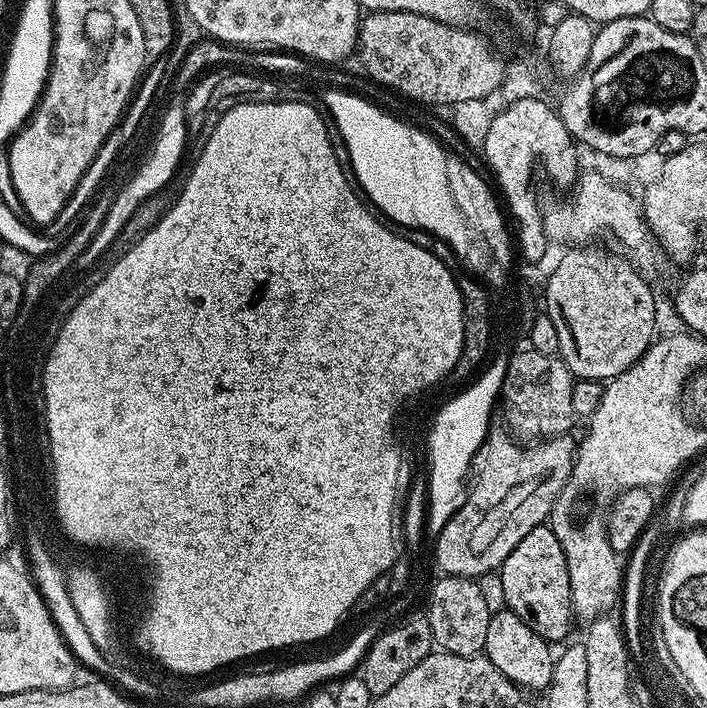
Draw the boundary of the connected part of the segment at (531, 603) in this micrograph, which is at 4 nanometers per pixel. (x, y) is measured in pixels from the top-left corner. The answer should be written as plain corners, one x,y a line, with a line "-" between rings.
541,526
530,530
514,550
506,558
506,562
500,565
498,574
502,578
502,590
506,590
507,611
518,614
534,634
549,642
564,640
568,636
568,631
574,625
572,614
572,591
570,590
570,570
566,570
566,554
558,542
558,538
552,532
551,527

